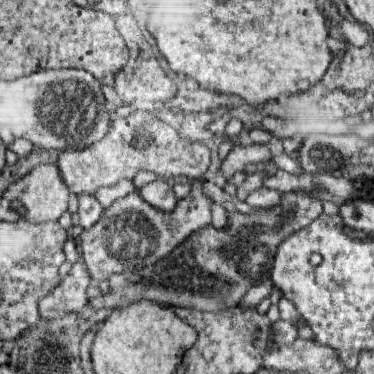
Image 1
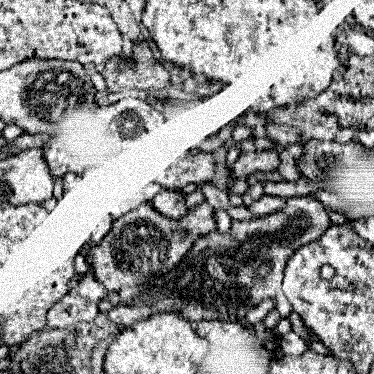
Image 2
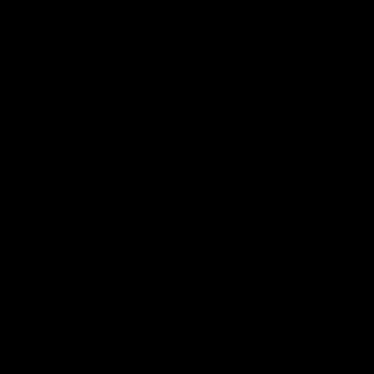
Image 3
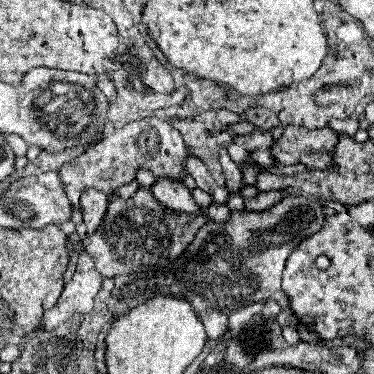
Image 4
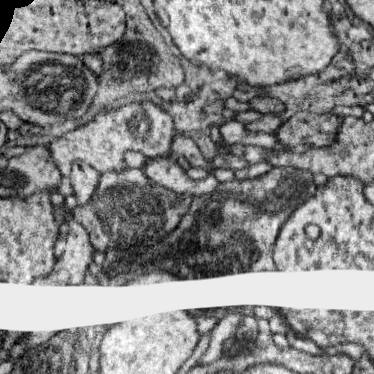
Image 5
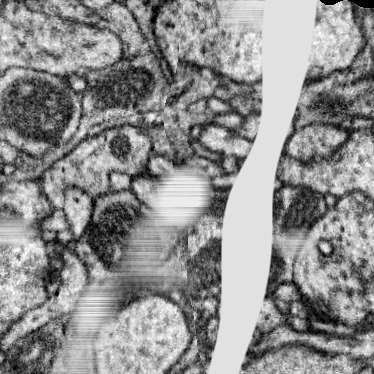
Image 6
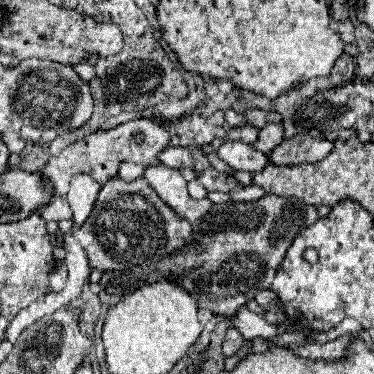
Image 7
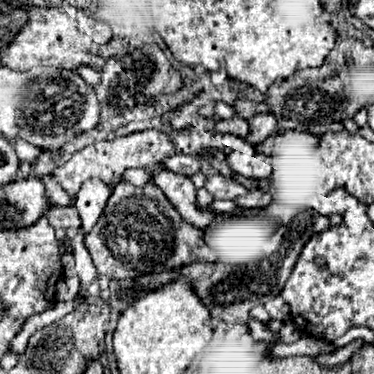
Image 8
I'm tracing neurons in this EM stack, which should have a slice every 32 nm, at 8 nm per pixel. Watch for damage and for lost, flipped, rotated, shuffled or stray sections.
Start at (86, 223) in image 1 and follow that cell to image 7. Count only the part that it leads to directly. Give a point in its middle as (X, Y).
(84, 193)

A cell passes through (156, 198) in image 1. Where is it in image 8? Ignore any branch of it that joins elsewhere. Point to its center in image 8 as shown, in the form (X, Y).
(181, 194)

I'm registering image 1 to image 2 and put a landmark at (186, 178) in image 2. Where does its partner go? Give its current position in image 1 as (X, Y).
(178, 167)

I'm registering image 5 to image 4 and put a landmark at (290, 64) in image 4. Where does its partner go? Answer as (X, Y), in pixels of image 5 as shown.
(298, 61)

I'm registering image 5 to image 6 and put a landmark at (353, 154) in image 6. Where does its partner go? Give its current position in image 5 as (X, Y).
(343, 138)

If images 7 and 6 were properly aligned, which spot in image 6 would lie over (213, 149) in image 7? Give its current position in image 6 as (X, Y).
(193, 135)

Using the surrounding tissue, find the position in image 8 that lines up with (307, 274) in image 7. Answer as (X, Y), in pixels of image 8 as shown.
(316, 282)

